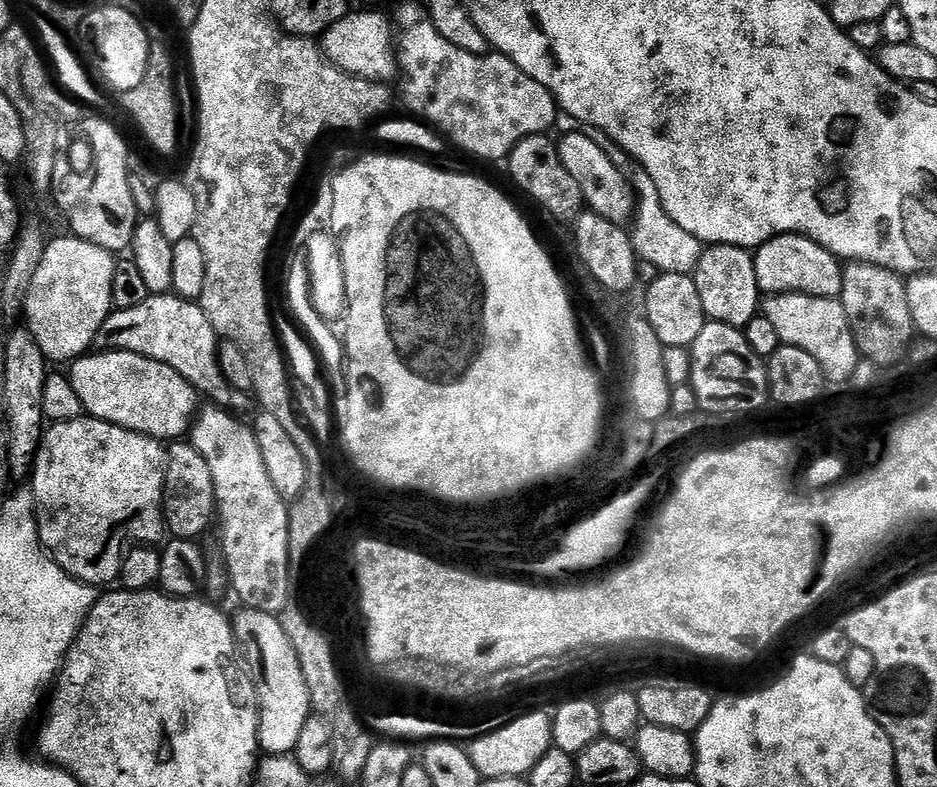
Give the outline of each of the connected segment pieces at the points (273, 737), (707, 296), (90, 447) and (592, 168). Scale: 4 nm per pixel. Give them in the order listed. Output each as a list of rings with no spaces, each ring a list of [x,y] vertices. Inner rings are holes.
[[[241,607],[239,611],[237,616],[231,617],[232,633],[236,636],[236,643],[242,646],[242,652],[245,652],[250,659],[260,663],[260,688],[258,684],[260,752],[269,756],[286,756],[295,753],[298,734],[302,734],[302,726],[306,726],[312,712],[310,694],[306,686],[306,678],[302,674],[302,666],[298,662],[298,654],[294,654],[294,646],[290,646],[290,638],[286,638],[286,630],[282,630],[279,619],[273,613],[259,612],[246,607]]]
[[[713,244],[701,251],[694,279],[702,298],[702,310],[711,323],[743,330],[761,311],[762,293],[754,274],[752,257],[749,249],[729,244]]]
[[[85,414],[79,420],[52,424],[40,441],[30,487],[36,499],[36,524],[40,527],[40,543],[56,565],[81,584],[112,586],[119,581],[120,565],[124,563],[129,546],[159,545],[159,540],[163,541],[166,536],[165,463],[166,448],[161,441],[131,432],[122,426],[114,426],[105,420],[93,420]]]
[[[580,131],[561,135],[558,147],[562,166],[566,166],[566,170],[570,170],[574,177],[574,182],[578,182],[578,190],[582,190],[585,205],[610,222],[621,226],[627,225],[633,219],[638,197],[632,191],[629,177],[622,169],[614,162],[610,162],[604,151],[594,146],[594,142],[590,142],[590,138],[586,138]]]

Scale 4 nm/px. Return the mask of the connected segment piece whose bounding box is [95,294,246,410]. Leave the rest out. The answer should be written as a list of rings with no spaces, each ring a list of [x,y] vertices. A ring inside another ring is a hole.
[[[149,294],[146,302],[141,302],[139,306],[133,306],[131,310],[122,310],[121,308],[111,311],[102,323],[101,329],[96,335],[95,347],[105,352],[129,352],[150,358],[154,362],[162,362],[170,366],[182,378],[191,382],[192,387],[196,389],[201,397],[209,396],[213,405],[219,406],[225,410],[237,410],[246,400],[245,393],[236,392],[228,383],[218,366],[218,337],[214,326],[210,326],[210,318],[200,309],[199,303],[191,300],[183,300],[181,296],[175,294],[165,294],[163,296],[154,296]]]

